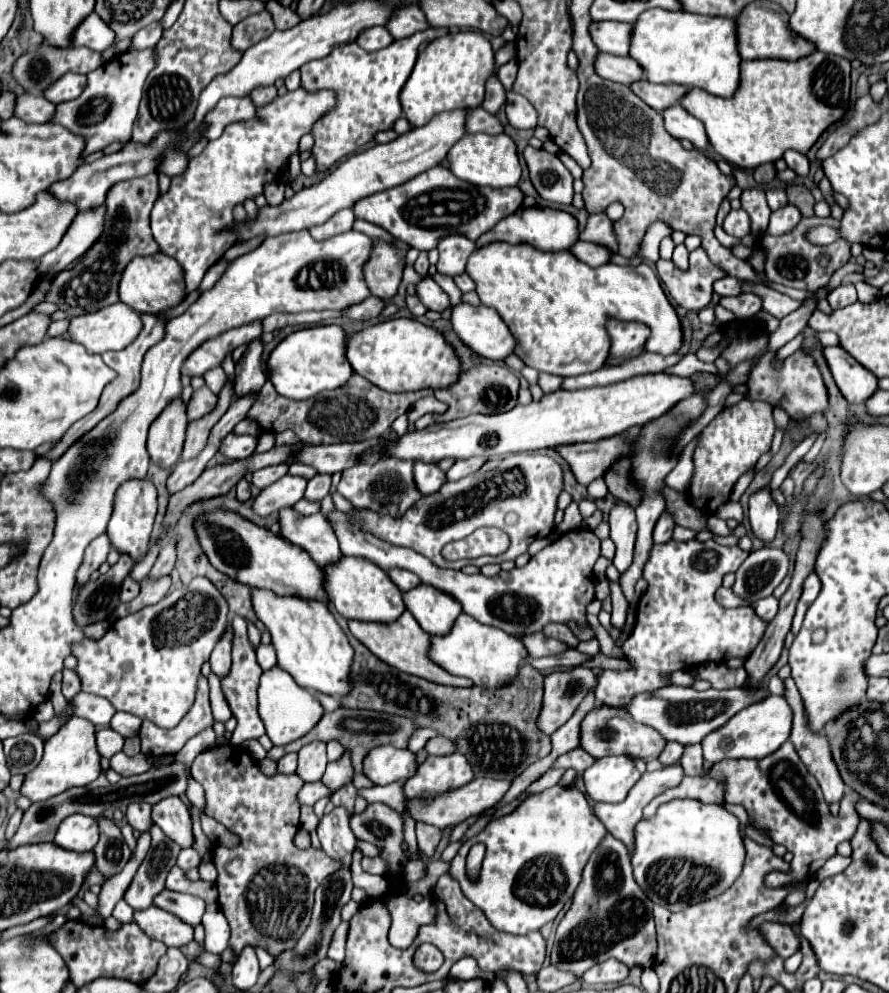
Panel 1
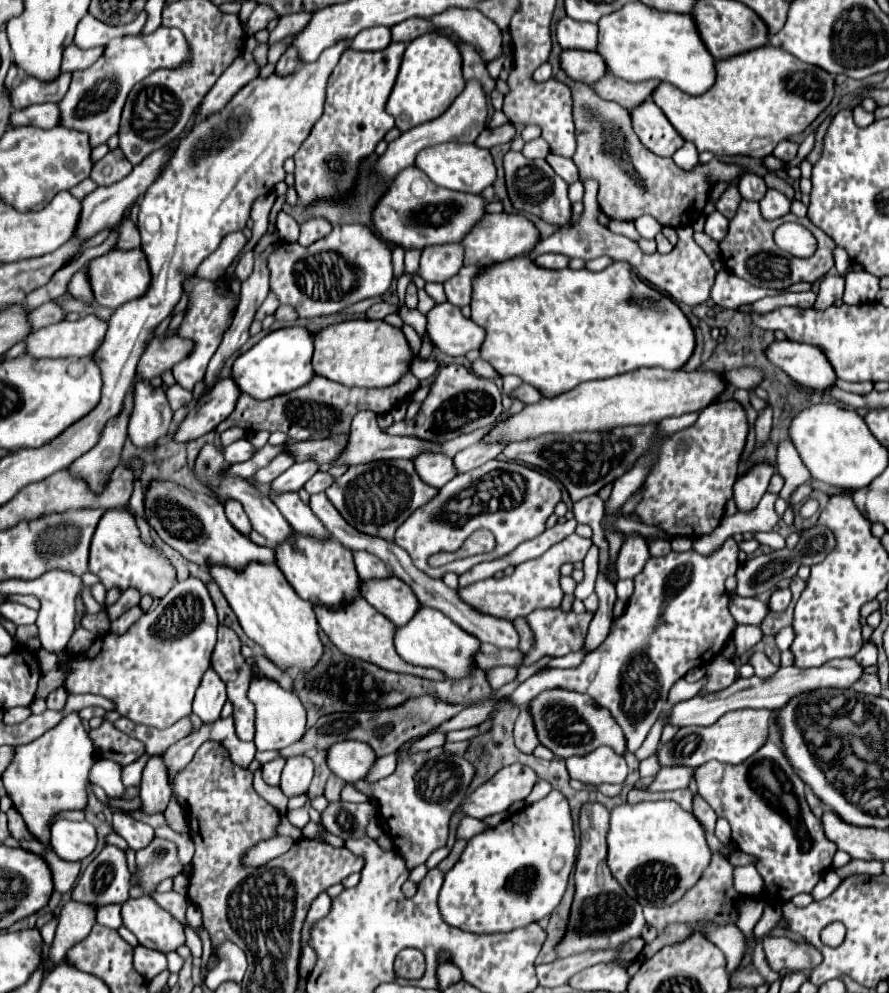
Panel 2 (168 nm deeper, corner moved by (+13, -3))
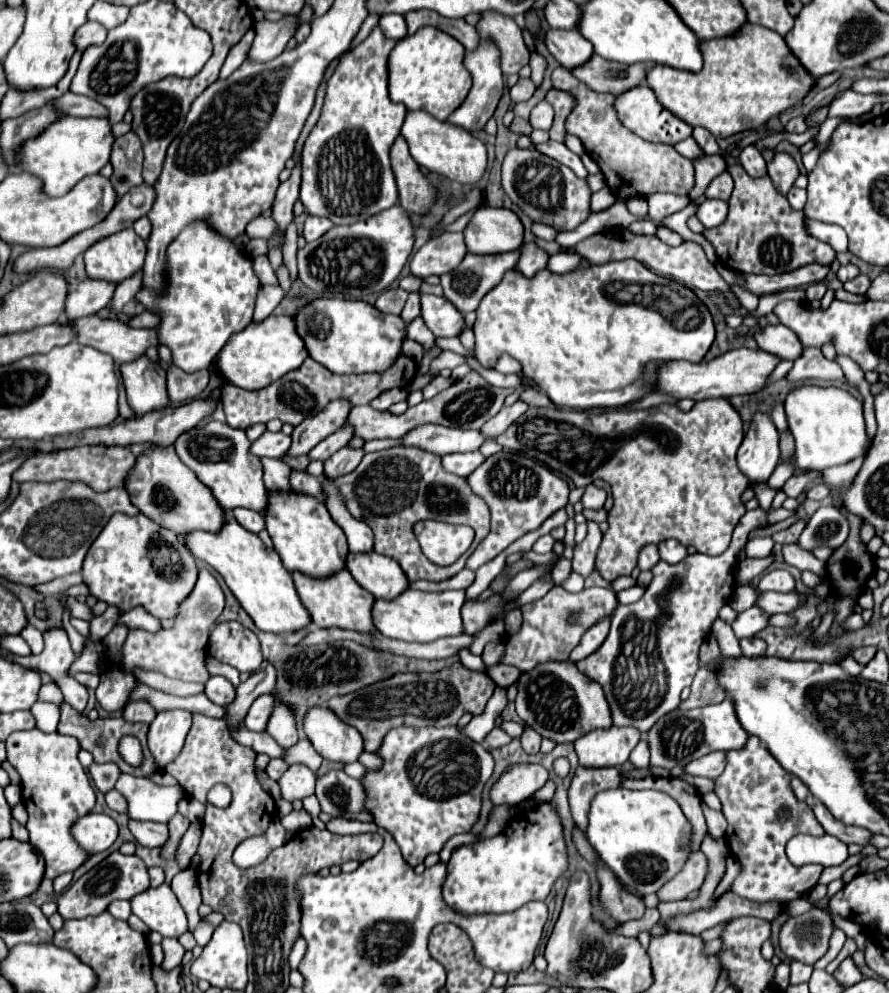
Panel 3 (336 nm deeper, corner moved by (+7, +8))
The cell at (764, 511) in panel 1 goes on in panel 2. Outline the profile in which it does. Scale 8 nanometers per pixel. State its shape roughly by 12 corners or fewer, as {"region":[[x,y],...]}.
{"region":[[758,464],[734,484],[740,512],[758,506],[774,474],[770,464]]}

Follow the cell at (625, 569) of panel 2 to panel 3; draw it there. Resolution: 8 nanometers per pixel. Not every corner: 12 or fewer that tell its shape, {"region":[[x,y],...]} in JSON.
{"region":[[658,547],[640,551],[640,571],[650,571],[660,561]]}

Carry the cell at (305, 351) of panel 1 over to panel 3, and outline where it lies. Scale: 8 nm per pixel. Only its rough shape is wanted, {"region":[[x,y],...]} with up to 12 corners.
{"region":[[268,315],[234,333],[214,367],[254,391],[308,353],[292,317]]}

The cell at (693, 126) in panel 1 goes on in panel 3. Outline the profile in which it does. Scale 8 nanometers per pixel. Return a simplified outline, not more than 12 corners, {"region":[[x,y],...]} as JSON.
{"region":[[640,83],[614,101],[620,123],[652,143],[674,145],[692,127]]}

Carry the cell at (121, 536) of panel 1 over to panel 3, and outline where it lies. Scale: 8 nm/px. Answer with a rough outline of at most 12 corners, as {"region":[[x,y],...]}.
{"region":[[116,513],[82,579],[120,615],[174,619],[198,565],[170,529]]}

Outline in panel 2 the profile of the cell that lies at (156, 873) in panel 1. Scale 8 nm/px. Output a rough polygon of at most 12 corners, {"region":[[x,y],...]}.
{"region":[[154,838],[136,852],[130,898],[152,896],[182,868],[176,846]]}

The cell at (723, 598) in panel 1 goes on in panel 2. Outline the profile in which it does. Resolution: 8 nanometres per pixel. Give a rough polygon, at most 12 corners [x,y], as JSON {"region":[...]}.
{"region":[[730,596],[728,610],[738,624],[760,626],[768,606],[758,598]]}

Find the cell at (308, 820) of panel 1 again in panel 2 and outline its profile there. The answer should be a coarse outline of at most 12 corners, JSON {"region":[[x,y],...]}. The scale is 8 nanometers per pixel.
{"region":[[276,758],[262,766],[264,782],[280,786],[286,760]]}

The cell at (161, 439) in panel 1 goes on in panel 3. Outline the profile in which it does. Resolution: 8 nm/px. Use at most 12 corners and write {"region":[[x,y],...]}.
{"region":[[142,355],[120,365],[136,415],[170,403],[166,371]]}

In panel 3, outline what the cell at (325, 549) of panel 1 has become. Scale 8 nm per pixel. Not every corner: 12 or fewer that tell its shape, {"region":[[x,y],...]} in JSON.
{"region":[[242,429],[182,433],[180,461],[224,511],[262,513],[268,491]]}

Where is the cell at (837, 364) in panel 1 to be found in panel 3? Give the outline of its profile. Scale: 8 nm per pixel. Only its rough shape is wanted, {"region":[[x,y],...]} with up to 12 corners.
{"region":[[784,325],[756,329],[762,351],[780,359],[798,359],[800,339]]}

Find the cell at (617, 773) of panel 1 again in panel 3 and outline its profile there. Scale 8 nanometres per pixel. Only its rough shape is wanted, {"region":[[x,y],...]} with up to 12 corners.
{"region":[[634,727],[592,729],[574,747],[580,765],[620,767],[642,739]]}

